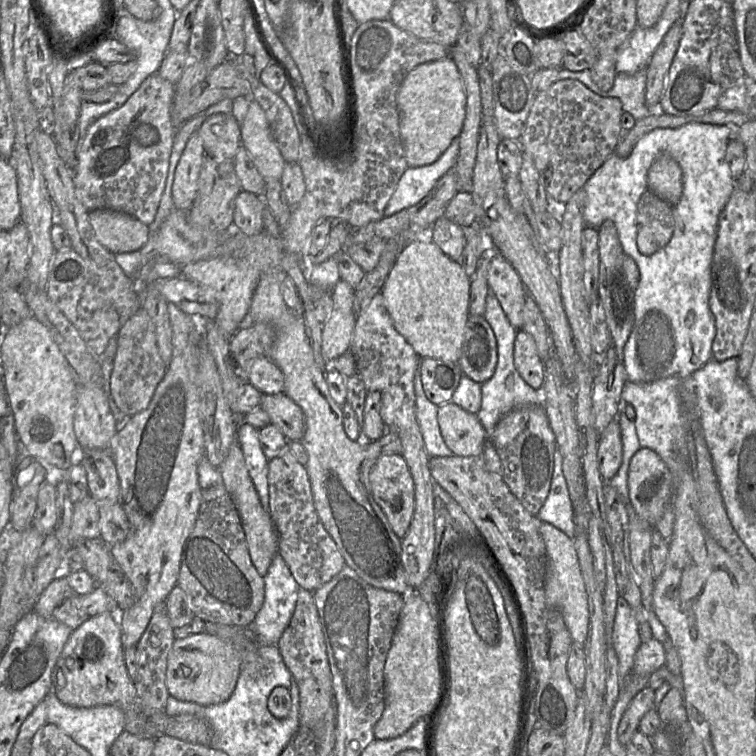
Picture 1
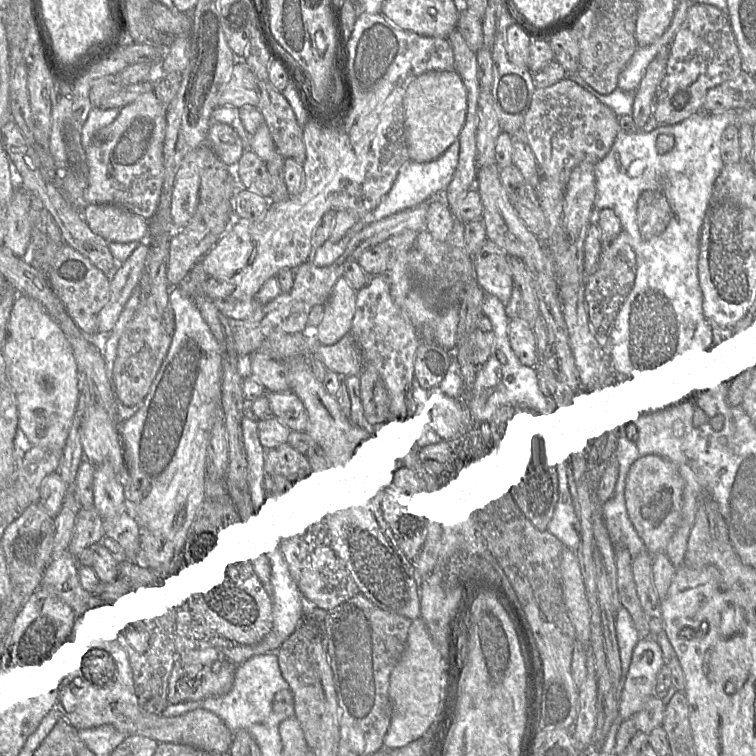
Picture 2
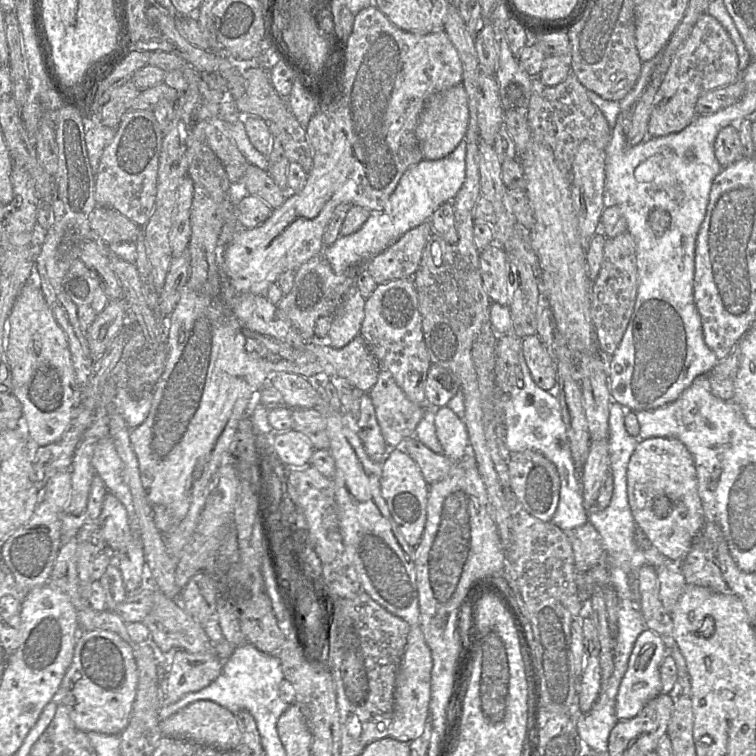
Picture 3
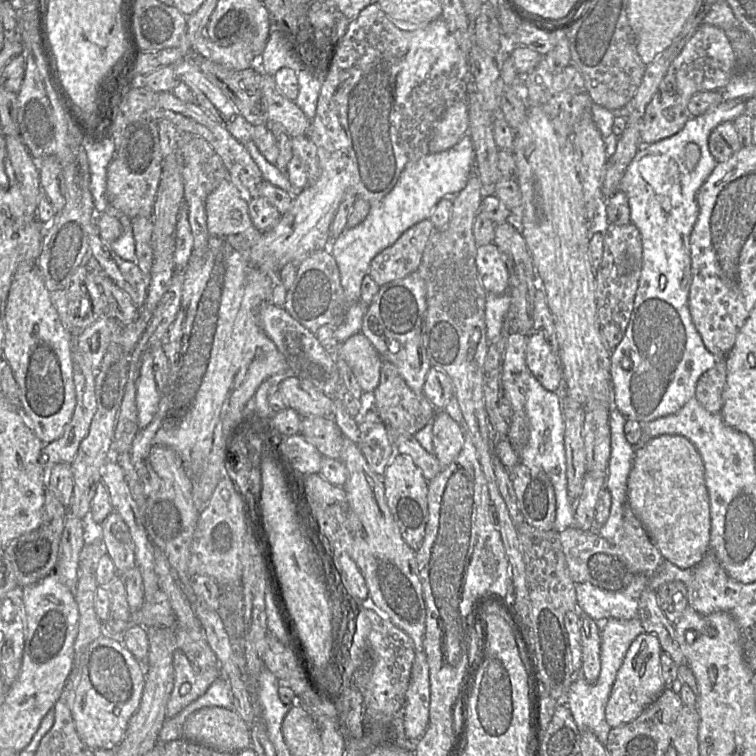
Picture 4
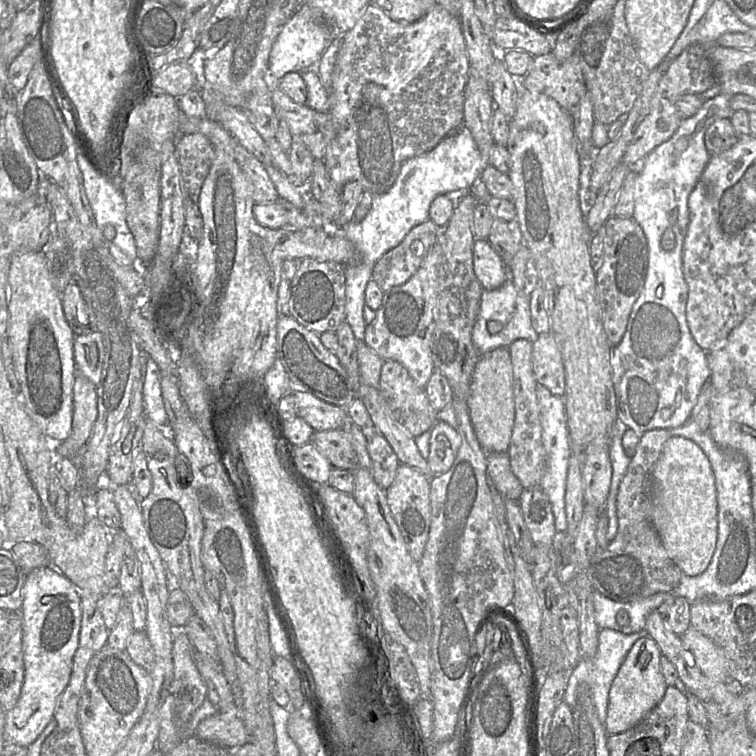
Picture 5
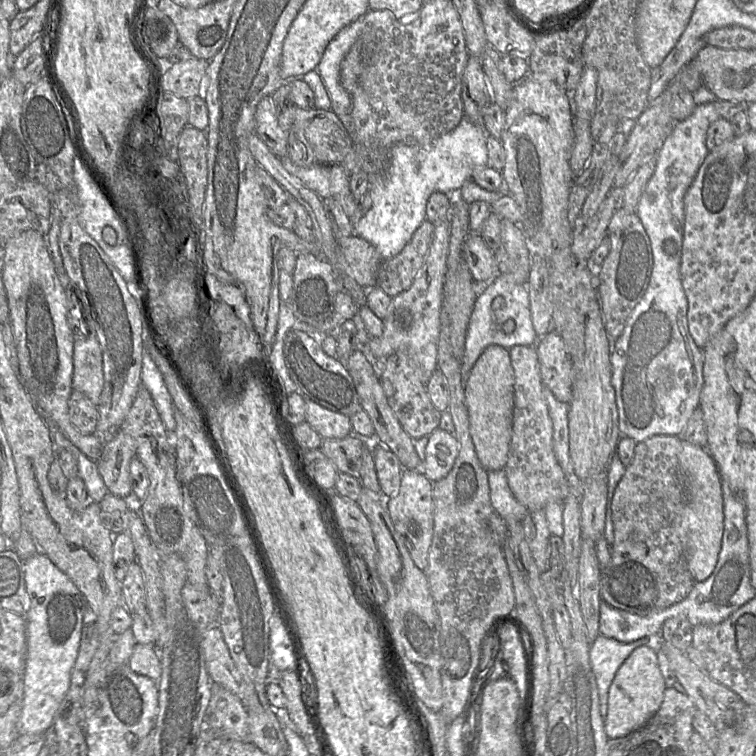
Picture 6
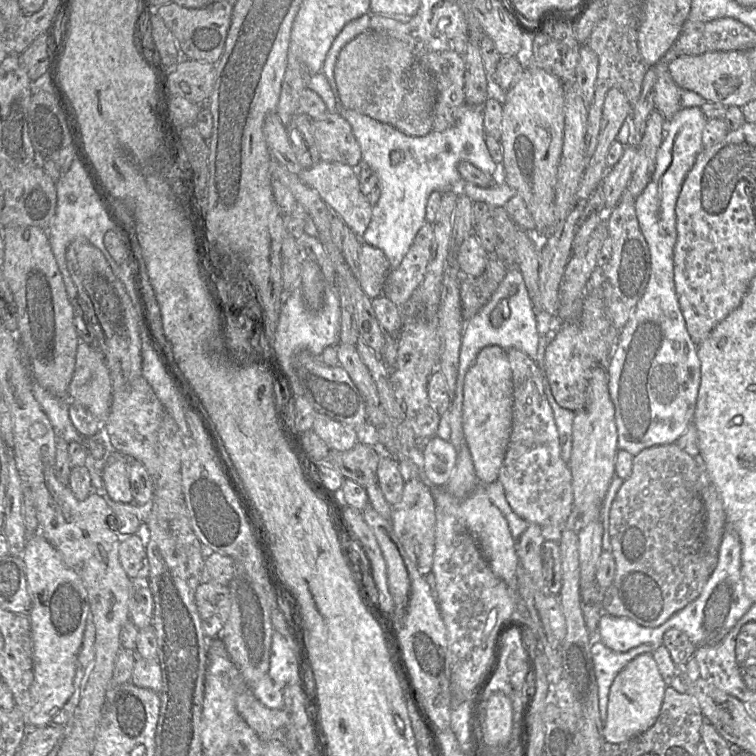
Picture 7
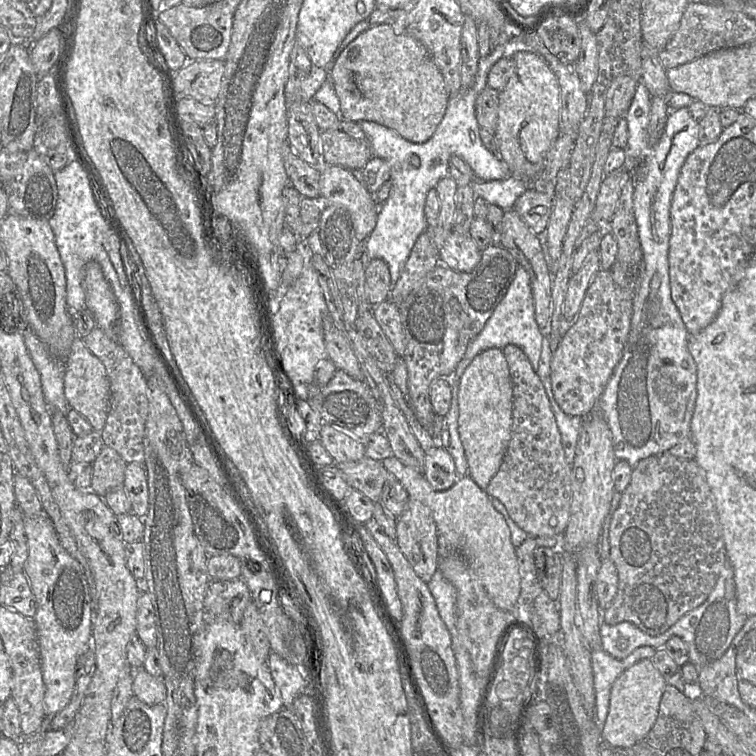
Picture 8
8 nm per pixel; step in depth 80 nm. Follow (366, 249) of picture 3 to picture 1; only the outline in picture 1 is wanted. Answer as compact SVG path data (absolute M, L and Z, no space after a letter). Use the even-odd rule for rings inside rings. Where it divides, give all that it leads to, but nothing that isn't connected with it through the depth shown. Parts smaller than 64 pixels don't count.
M457 137L434 163L420 167L408 167L399 179L384 210L384 217L412 207L426 197L439 179L455 167L459 145L459 137Z

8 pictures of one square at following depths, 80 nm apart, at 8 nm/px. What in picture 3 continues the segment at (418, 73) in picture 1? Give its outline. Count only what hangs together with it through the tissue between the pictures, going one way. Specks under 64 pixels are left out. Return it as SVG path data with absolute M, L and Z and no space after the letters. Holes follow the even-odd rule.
M458 83L426 99L416 127L416 137L423 159L438 160L452 153L465 139L469 122L468 96L463 83Z

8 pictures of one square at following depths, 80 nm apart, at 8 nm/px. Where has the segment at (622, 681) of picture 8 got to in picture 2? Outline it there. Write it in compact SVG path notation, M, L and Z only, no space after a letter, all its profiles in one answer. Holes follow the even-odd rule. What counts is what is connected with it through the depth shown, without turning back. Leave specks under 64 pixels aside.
M653 636L641 638L633 649L626 681L619 699L623 720L638 712L655 695L656 677L665 664L663 652Z

